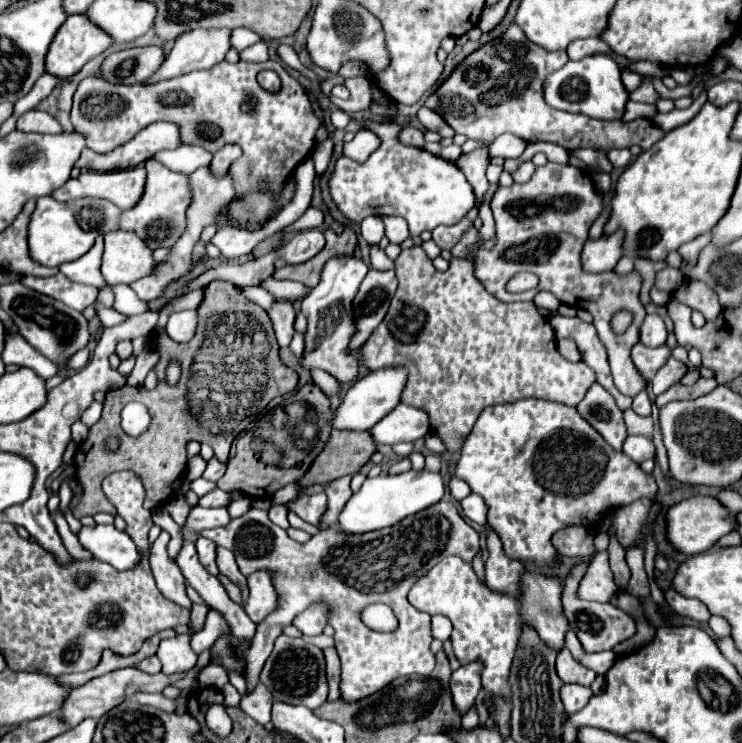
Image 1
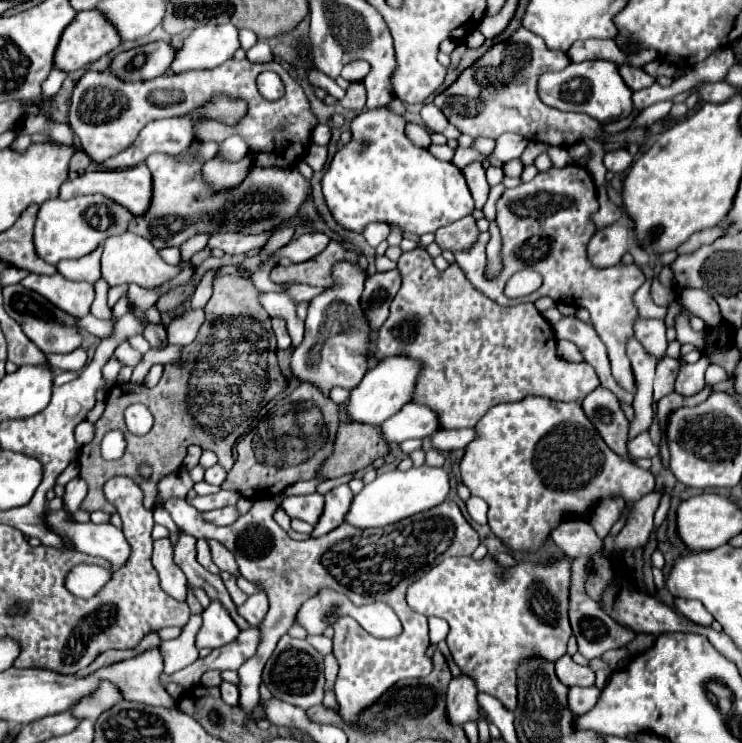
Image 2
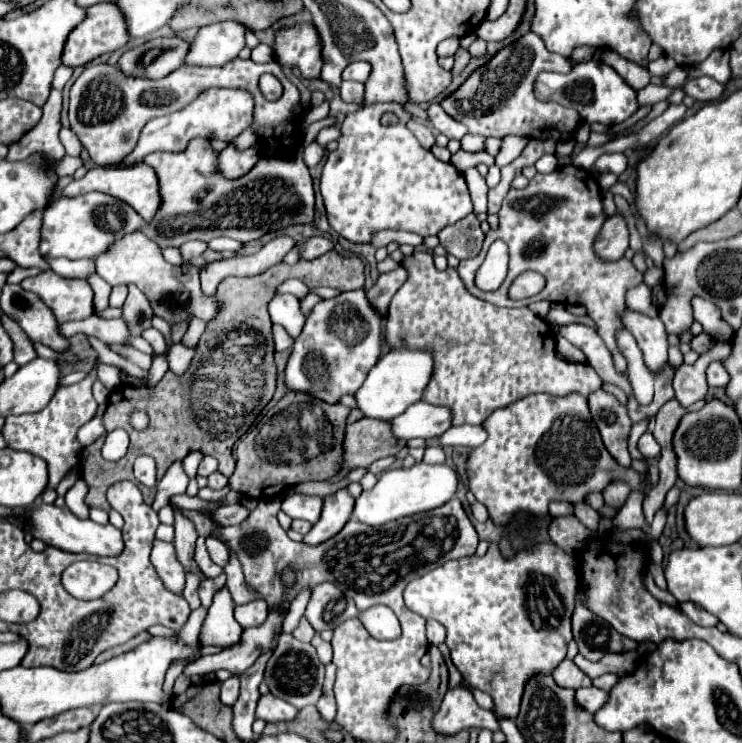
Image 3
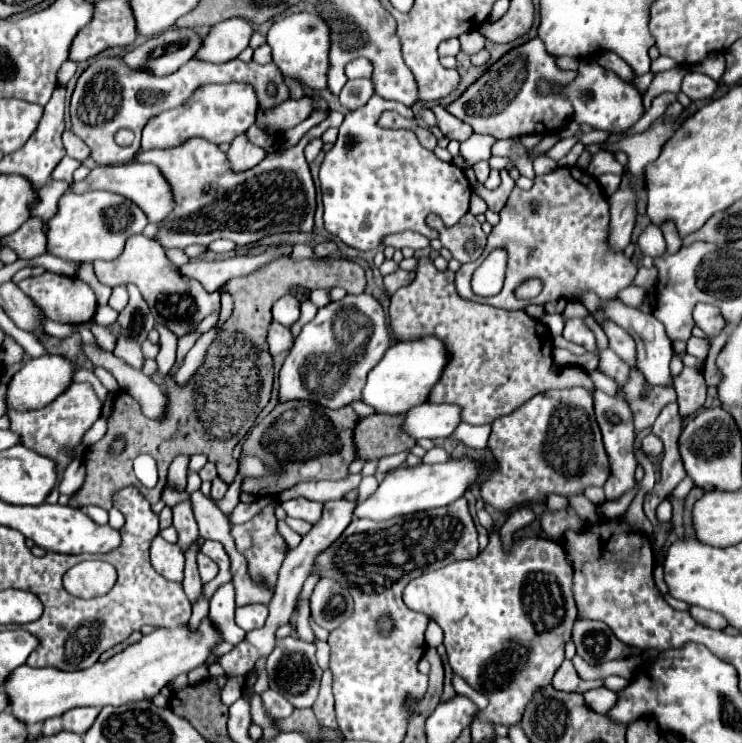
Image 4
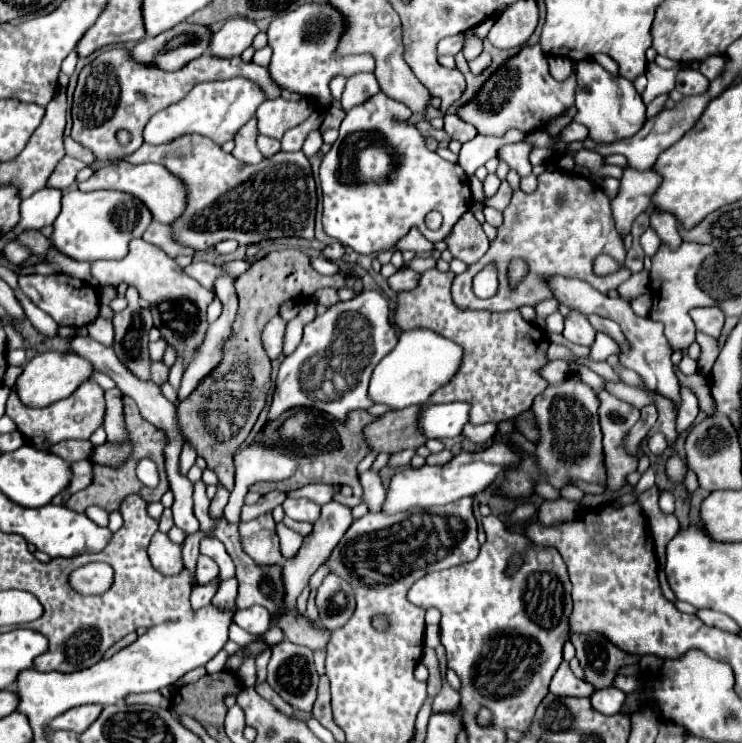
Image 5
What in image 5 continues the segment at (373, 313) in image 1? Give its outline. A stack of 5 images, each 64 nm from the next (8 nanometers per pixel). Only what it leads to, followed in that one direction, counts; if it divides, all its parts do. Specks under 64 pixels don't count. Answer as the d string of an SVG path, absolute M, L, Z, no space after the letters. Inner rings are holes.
M398 270L394 276L388 278L388 284L394 292L402 292L402 290L412 290L416 286L420 274L412 272L412 270Z

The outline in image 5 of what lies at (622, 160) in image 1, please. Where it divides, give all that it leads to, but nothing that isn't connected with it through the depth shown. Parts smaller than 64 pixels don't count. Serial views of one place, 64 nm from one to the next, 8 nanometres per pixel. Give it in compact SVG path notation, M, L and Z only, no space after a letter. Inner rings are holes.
M580 150L576 154L576 166L584 166L590 170L590 174L594 176L614 176L620 180L622 176L622 168L620 166L610 166L604 162L604 156L592 150Z

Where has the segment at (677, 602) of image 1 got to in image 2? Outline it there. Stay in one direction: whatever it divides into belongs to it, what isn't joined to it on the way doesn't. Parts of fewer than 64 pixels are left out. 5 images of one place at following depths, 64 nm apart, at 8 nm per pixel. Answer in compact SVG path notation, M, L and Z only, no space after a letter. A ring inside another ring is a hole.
M674 598L674 606L676 610L686 616L688 620L700 624L700 626L710 626L710 622L714 620L708 610L698 602L698 600L684 600L684 598Z

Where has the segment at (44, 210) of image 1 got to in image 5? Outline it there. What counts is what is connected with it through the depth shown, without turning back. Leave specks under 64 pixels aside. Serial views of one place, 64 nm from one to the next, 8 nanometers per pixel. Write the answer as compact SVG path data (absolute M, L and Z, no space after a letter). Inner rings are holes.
M66 190L62 196L62 212L52 224L52 248L72 260L118 260L128 252L128 242L132 238L140 238L148 224L152 222L152 214L140 200L114 190L98 190L98 192L80 192Z

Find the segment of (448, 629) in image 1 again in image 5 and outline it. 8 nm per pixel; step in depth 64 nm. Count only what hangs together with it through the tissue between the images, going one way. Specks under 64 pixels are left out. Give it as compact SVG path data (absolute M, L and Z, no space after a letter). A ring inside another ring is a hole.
M436 624L426 626L426 634L424 634L424 644L430 648L436 648L440 644L440 628Z

